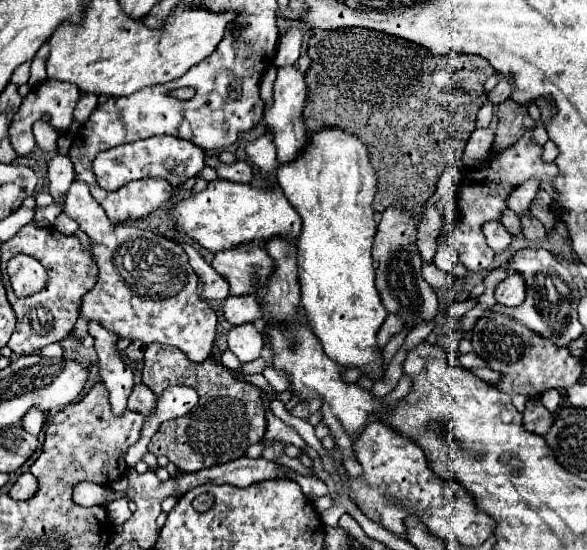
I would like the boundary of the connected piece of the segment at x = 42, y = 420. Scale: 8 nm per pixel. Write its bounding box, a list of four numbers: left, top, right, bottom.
[22,407,46,435]

